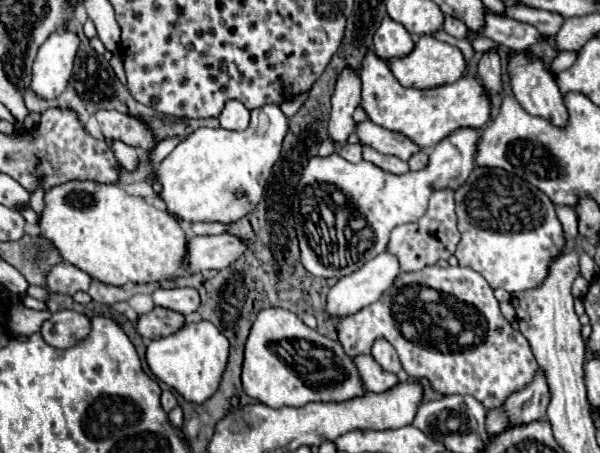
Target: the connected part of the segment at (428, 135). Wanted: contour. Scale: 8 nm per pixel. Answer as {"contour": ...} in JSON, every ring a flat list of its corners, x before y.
{"contour":[[368,50,362,60,362,108,366,110,368,118,392,132,400,132,408,136,420,148,434,148,442,138,452,134,458,128,474,128,482,130,490,120,492,104,490,96,486,94,482,82,472,76,462,76,454,84,442,84,438,88,416,90,416,88,402,88,394,76,390,76,390,68,386,62]]}

